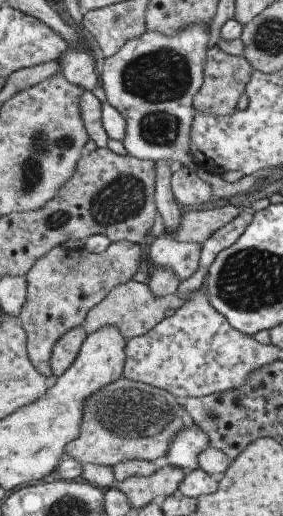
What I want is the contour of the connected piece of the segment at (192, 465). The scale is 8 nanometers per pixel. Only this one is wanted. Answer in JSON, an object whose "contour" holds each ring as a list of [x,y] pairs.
{"contour":[[[188,419],[187,423],[188,426],[184,426],[171,438],[162,463],[181,468],[189,473],[199,468],[197,456],[208,447],[209,440],[199,427],[190,423]]]}

